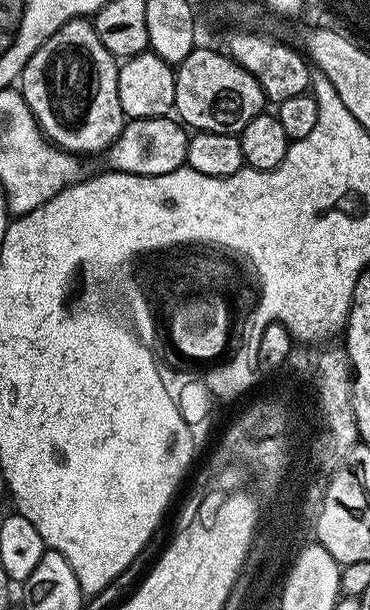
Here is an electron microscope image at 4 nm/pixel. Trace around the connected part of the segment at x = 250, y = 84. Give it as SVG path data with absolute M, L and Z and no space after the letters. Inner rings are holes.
M197 46L175 69L174 112L181 124L196 132L235 136L266 108L262 86L223 51Z

